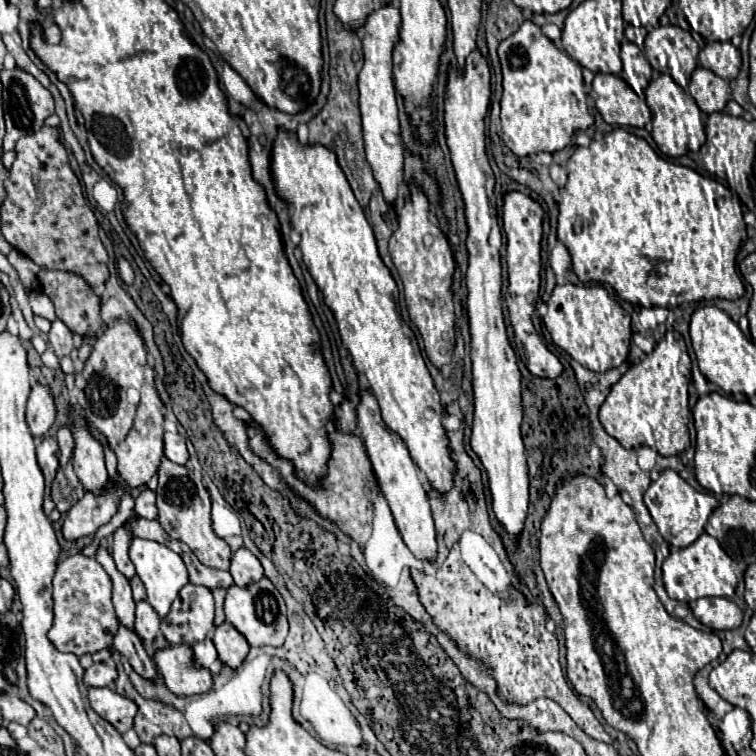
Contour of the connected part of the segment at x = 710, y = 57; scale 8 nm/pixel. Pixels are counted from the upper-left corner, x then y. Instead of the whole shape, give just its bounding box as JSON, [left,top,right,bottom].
[699,42,741,80]

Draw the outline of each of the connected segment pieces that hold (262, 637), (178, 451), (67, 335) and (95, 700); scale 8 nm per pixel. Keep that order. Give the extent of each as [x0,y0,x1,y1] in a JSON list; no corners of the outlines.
[[225,576,289,646],[165,432,189,464],[49,320,73,358],[89,688,137,734]]

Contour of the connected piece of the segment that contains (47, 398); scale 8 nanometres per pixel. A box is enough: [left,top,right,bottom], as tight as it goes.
[27,384,55,438]

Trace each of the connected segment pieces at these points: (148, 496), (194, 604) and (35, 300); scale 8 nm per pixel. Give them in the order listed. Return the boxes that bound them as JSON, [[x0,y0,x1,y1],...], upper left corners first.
[[135,488,157,520],[161,584,213,644],[31,294,55,322]]

